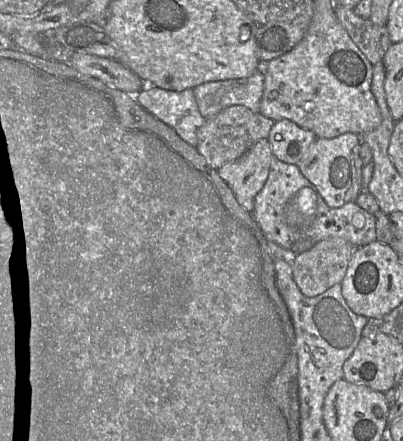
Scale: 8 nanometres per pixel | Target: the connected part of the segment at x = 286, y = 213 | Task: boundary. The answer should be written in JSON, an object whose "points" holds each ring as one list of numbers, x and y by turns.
{"points":[[274,155,267,180,255,196,252,216,265,239,286,250,301,238,310,238,315,242,327,238,342,238,355,247,376,241,373,214,362,209,356,202,348,202,339,208,329,207,296,164,282,162]]}

